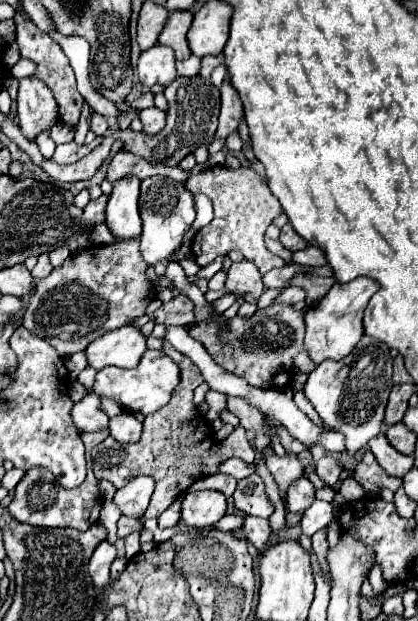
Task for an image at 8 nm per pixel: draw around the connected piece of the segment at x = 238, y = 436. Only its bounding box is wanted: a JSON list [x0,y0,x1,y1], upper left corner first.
[91,342,255,518]

